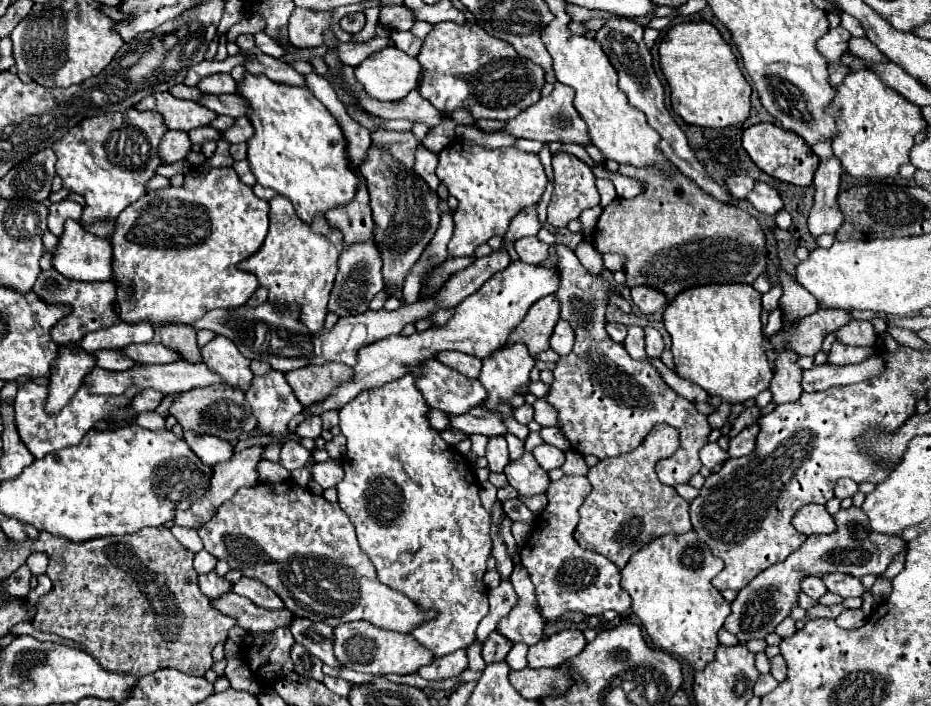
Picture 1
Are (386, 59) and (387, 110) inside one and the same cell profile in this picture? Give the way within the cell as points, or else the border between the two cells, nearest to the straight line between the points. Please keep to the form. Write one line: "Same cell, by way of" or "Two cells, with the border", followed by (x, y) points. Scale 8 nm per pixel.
Two cells, with the border (354, 68), (357, 80), (363, 85), (367, 94), (375, 100), (383, 102), (401, 100), (411, 90), (417, 89)

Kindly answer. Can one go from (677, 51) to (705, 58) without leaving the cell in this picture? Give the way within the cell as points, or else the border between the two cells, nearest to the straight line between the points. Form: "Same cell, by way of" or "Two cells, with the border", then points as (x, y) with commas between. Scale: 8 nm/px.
Same cell, by way of (691, 50)

